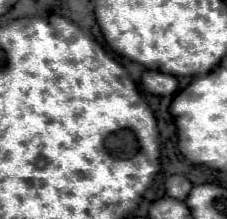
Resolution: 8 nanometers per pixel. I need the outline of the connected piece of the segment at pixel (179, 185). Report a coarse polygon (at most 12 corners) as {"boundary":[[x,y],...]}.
{"boundary":[[171,175],[165,181],[167,195],[185,199],[191,183],[183,175]]}

